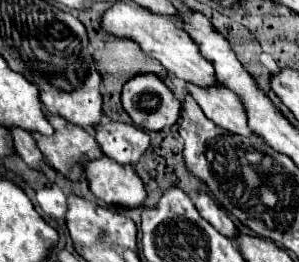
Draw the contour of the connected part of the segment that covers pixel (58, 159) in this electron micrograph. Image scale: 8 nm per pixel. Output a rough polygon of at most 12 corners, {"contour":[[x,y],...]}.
{"contour":[[45,114],[53,136],[33,132],[47,162],[69,180],[103,156],[93,134]]}

